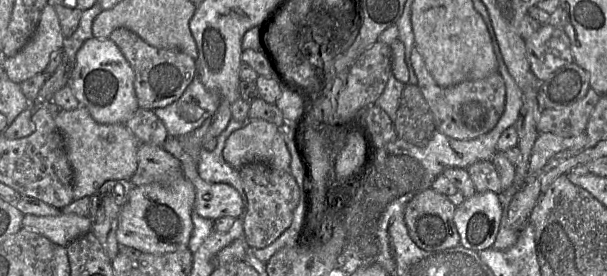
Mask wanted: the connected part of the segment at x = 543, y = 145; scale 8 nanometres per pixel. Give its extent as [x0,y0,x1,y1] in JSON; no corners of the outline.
[526,133,588,182]

